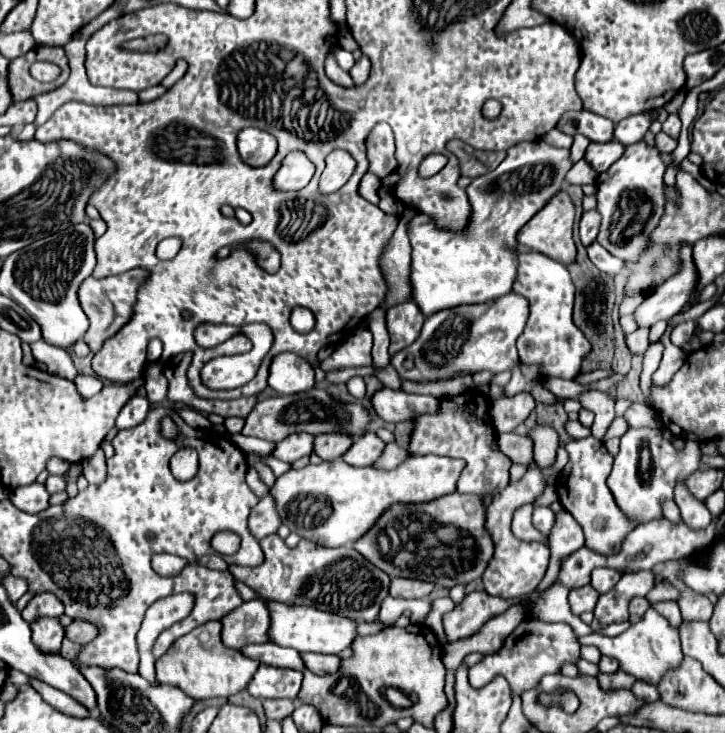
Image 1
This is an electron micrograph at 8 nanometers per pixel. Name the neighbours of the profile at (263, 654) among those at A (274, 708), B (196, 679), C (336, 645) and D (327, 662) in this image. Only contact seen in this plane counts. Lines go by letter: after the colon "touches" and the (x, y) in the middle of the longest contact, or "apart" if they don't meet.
A: apart
B: touches (248, 657)
C: touches (285, 646)
D: touches (302, 661)

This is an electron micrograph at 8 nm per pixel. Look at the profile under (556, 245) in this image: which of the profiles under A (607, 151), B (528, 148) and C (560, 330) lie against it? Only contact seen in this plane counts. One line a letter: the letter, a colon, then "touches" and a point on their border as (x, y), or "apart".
A: apart
B: touches (536, 213)
C: touches (549, 257)

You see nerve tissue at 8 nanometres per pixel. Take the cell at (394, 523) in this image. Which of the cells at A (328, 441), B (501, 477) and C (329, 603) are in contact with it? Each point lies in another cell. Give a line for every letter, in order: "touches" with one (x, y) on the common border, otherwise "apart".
A: apart
B: touches (468, 493)
C: touches (366, 559)

